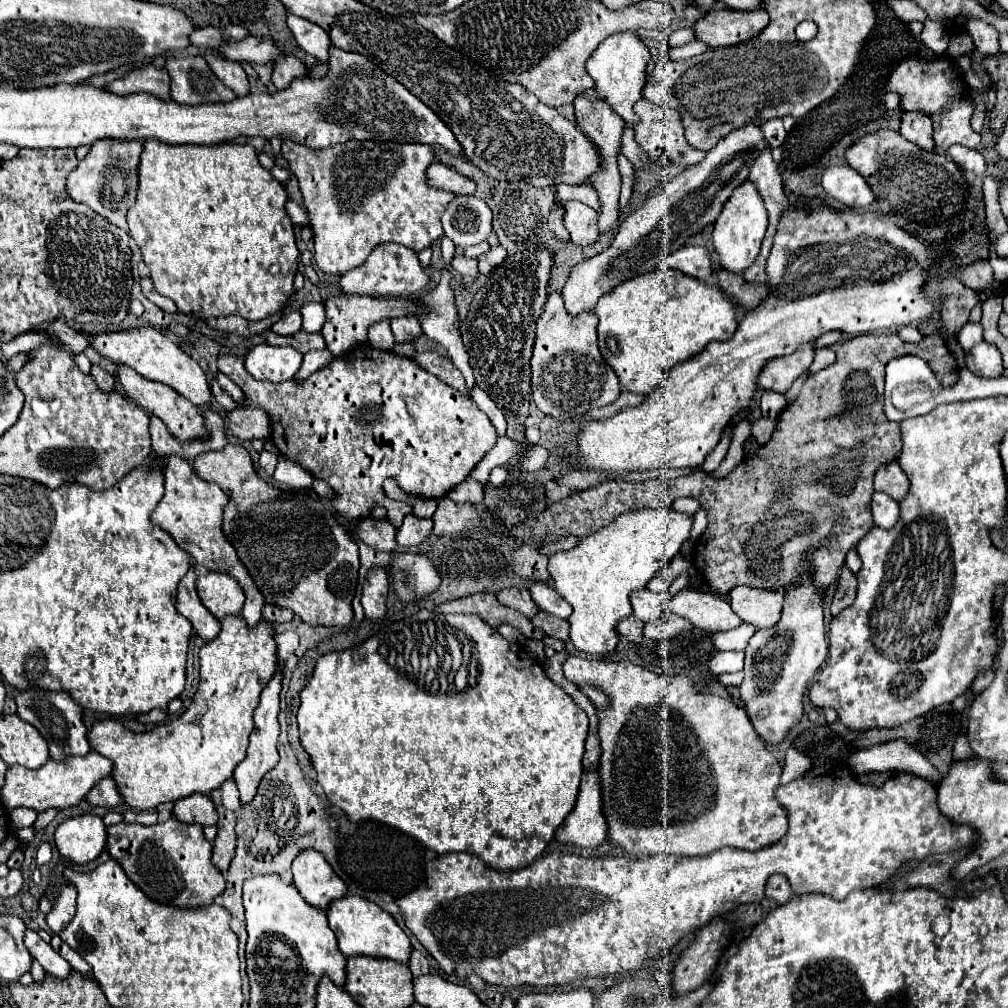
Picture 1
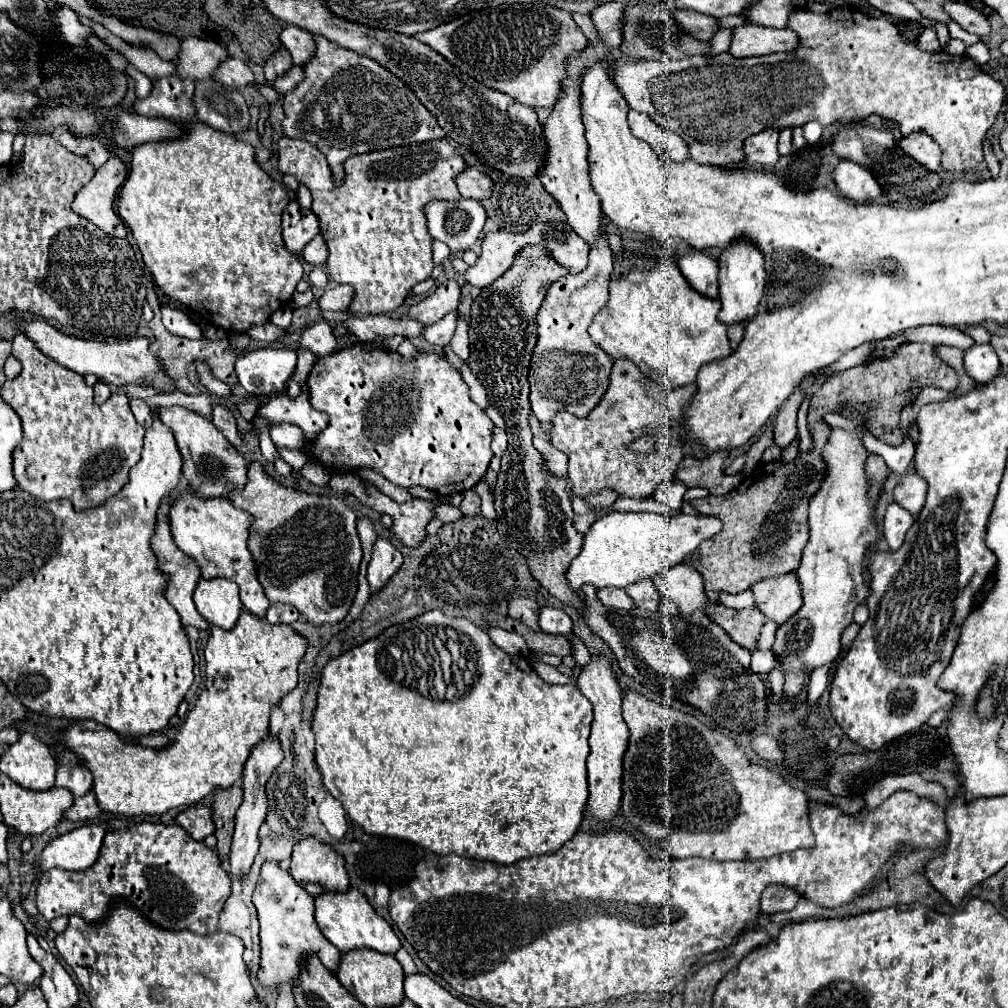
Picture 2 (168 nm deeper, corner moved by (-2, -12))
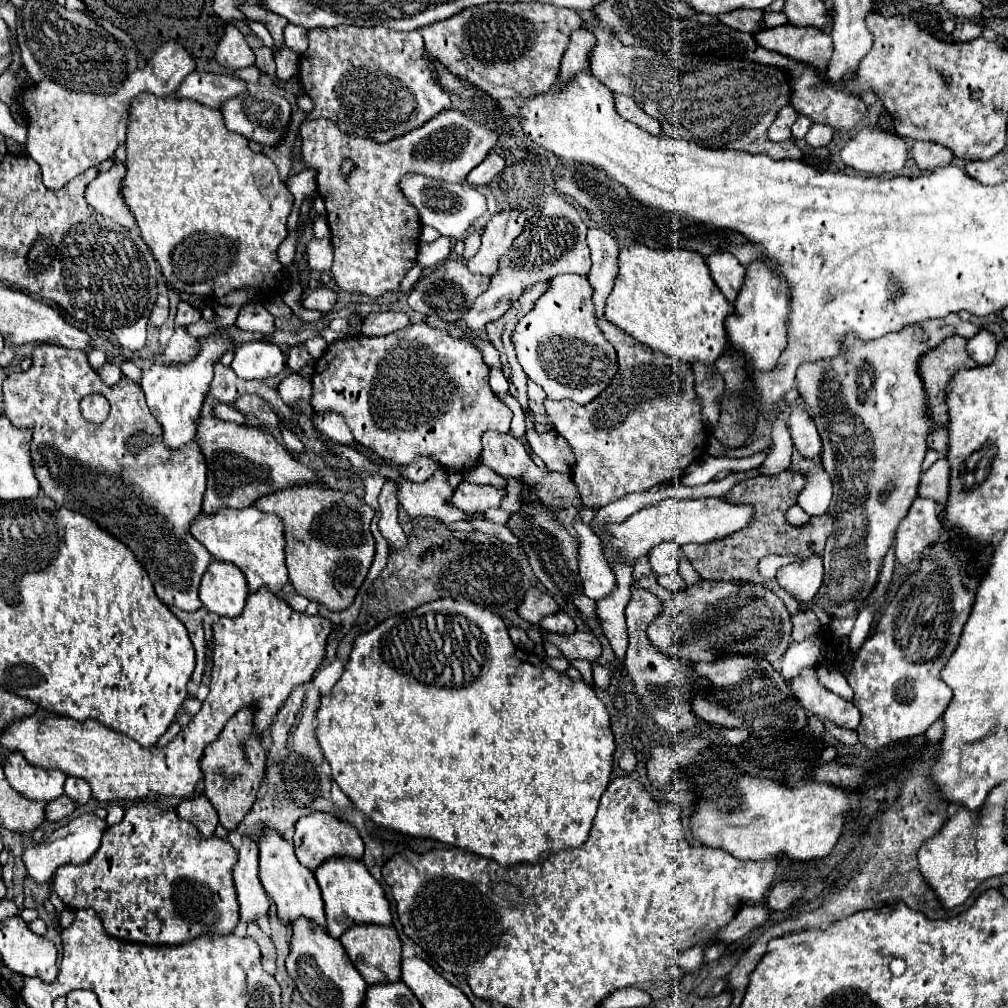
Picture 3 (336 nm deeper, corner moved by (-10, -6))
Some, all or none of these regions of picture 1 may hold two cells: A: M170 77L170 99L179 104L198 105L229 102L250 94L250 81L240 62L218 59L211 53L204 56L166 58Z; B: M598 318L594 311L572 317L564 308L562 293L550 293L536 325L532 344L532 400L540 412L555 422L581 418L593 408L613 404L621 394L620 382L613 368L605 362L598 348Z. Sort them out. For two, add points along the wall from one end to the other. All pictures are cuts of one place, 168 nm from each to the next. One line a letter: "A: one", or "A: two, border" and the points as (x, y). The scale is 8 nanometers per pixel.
A: two, border (203, 56), (203, 59), (214, 75), (236, 96)
B: one

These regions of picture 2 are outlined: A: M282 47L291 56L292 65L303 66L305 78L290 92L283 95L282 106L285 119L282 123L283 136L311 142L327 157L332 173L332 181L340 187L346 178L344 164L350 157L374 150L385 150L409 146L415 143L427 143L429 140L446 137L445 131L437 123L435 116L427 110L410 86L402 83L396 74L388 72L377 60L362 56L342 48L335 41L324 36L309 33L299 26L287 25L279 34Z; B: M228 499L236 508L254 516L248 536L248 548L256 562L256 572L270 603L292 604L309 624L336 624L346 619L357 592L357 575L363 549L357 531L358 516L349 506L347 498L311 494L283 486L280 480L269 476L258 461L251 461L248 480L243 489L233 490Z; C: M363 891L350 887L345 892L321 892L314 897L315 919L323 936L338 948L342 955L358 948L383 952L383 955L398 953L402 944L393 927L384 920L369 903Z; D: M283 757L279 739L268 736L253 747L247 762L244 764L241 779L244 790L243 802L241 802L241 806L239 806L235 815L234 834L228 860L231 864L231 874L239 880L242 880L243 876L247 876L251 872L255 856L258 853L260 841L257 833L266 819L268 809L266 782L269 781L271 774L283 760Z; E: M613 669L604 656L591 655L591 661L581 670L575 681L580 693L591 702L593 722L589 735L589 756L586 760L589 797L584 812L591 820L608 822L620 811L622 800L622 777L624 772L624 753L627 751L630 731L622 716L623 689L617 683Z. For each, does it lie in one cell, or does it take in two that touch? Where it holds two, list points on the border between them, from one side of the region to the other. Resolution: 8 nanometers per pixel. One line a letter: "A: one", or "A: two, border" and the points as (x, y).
A: two, border (312, 33), (314, 54), (312, 58), (302, 65)
B: one
C: one
D: one
E: one

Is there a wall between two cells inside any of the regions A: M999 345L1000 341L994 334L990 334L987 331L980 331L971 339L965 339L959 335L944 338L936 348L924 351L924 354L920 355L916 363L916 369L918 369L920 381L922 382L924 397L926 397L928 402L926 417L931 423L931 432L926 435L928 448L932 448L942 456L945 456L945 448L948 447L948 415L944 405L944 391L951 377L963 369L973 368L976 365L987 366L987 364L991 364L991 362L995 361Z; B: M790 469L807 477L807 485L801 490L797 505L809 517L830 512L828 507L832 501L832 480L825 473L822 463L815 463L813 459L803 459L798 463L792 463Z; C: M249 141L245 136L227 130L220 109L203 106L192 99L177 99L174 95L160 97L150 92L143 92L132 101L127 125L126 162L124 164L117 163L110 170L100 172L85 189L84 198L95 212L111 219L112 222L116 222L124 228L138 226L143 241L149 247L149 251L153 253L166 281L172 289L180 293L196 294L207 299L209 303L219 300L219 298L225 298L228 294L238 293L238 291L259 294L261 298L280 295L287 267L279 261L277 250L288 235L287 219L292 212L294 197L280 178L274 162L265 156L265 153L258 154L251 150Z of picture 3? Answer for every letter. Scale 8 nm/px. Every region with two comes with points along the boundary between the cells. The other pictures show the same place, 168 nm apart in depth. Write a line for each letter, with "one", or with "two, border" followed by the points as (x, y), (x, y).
A: two, border (967, 339), (965, 344), (966, 352), (976, 364)
B: one
C: two, border (124, 164), (125, 173), (119, 192), (136, 224)

